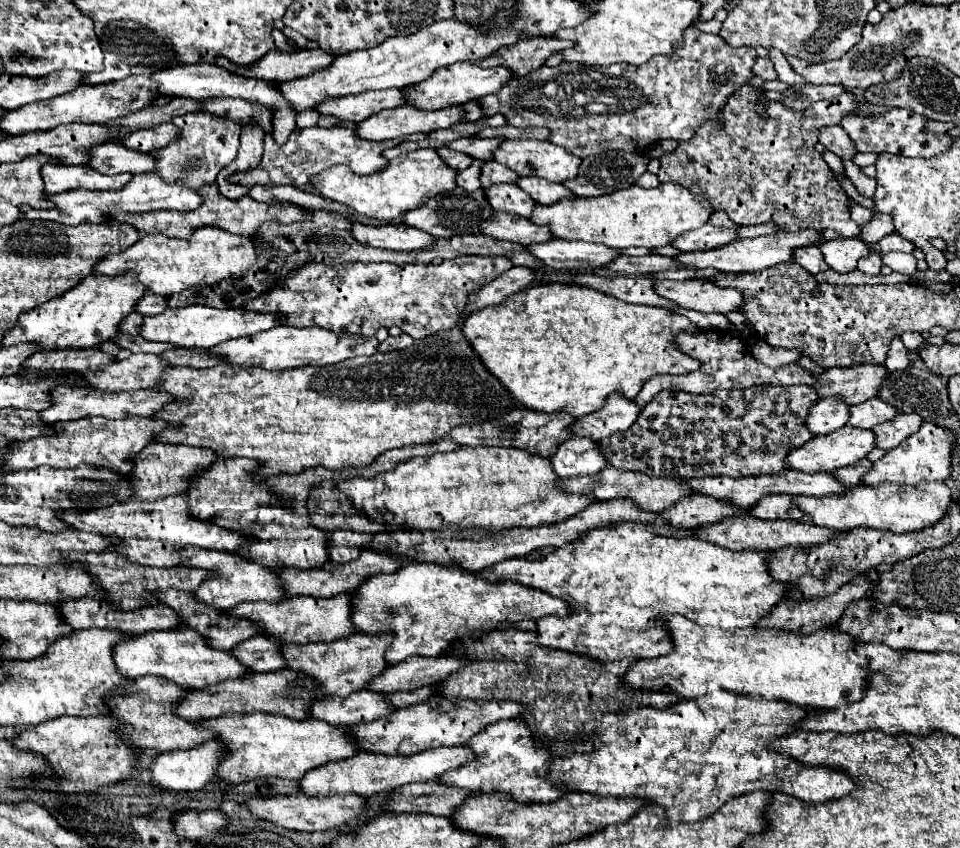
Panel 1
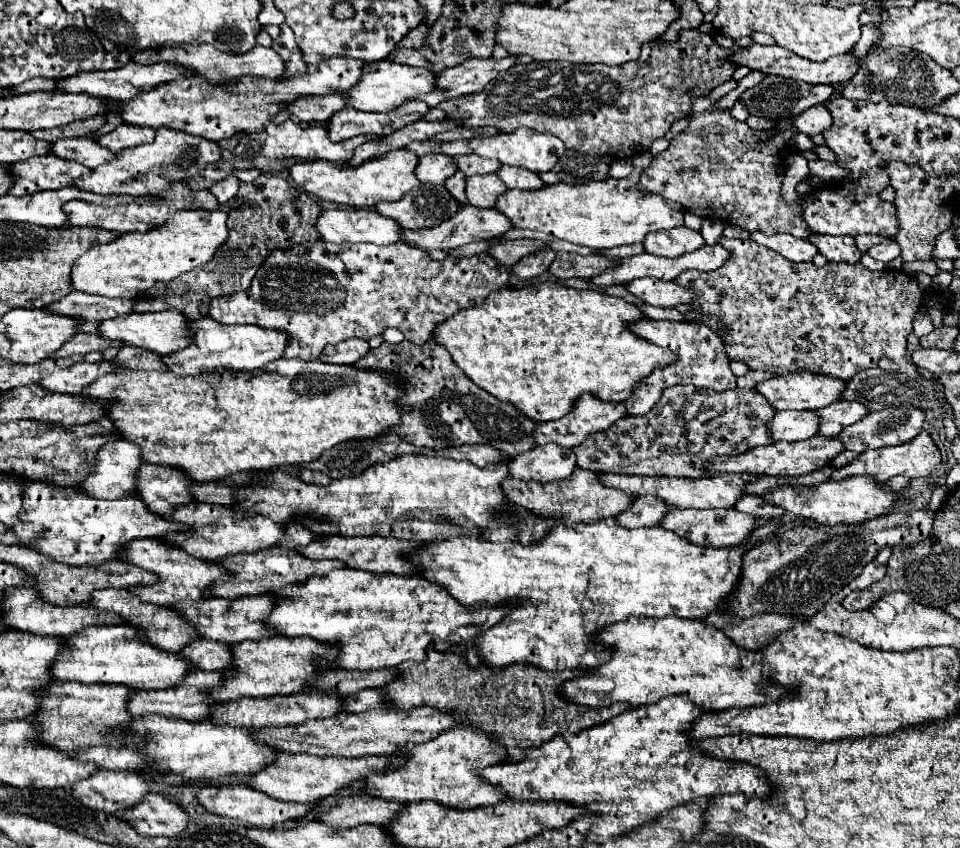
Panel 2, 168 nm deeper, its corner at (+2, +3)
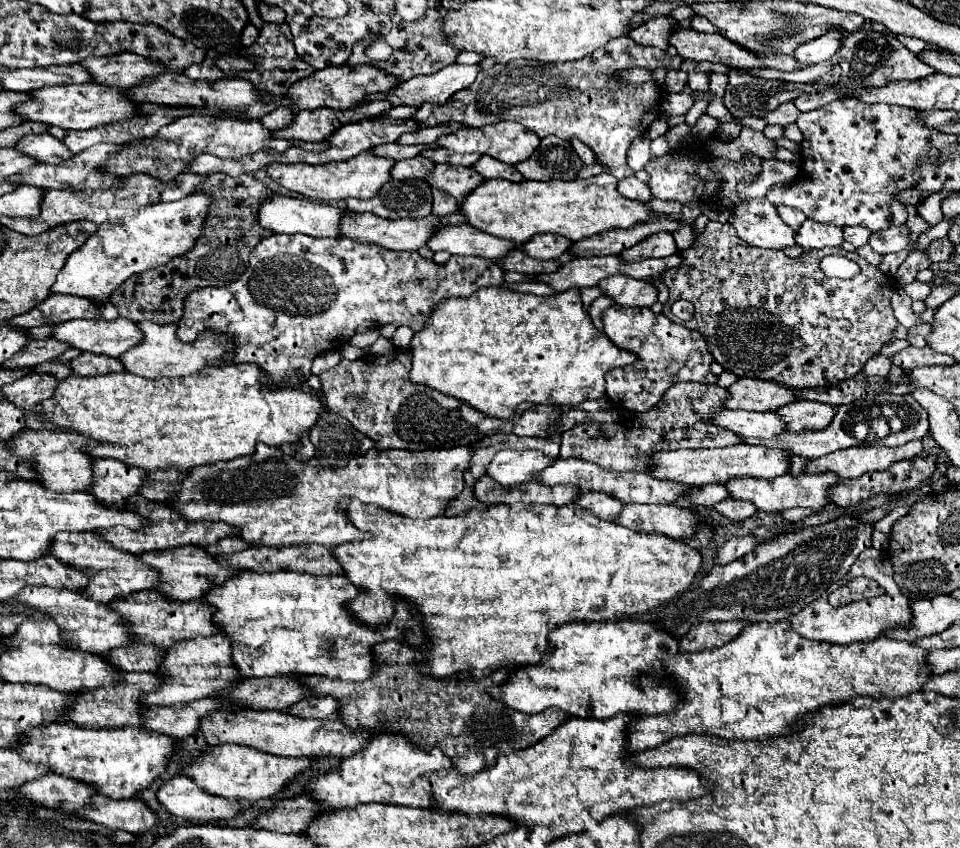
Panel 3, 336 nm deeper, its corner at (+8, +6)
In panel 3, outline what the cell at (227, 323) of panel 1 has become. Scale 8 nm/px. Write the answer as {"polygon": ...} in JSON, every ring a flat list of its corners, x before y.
{"polygon":[[120,316,116,320,68,320,54,328,54,338,84,352,118,358,128,348,140,344,144,334,136,322]]}

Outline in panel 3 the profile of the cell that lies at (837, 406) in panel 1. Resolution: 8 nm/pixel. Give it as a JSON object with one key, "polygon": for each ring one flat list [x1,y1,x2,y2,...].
{"polygon":[[722,410,716,416,716,424,732,430,744,438,772,440,780,432,786,432,784,420,776,412,748,412,748,410]]}

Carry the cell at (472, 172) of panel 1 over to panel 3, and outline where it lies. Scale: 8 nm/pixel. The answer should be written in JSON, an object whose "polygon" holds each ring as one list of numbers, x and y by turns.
{"polygon":[[432,188,432,196,434,196,434,206,432,206,432,214,436,216,446,216,458,210,458,202,454,196,450,196,448,192,440,190,440,188]]}

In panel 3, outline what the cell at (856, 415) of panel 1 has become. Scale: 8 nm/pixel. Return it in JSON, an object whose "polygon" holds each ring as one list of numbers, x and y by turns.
{"polygon":[[796,400,784,408,778,410,782,420,786,422,786,428,790,432,806,432,806,430,820,430,832,422,832,416,836,408,820,402,808,402,808,400]]}

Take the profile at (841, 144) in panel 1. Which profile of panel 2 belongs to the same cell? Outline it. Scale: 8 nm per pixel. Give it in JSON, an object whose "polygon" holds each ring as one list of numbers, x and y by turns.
{"polygon":[[814,105,794,119,794,125,798,127,798,131,802,131,810,137,826,131,826,127,830,127,830,123,832,123,832,115,826,109,826,105]]}

